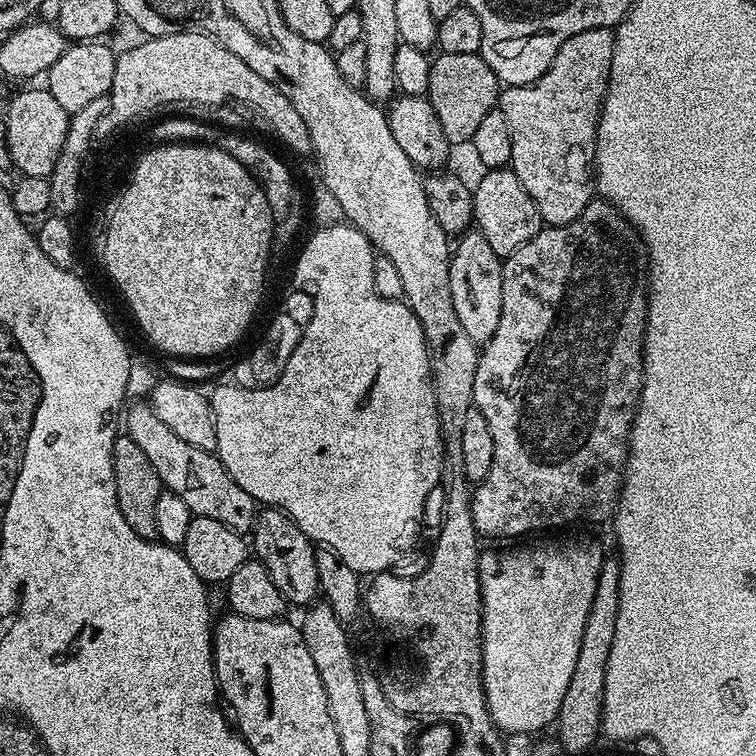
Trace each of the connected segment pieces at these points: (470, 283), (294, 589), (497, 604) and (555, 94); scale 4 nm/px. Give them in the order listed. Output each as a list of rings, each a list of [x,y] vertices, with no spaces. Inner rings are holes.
[[[469,230],[455,241],[454,255],[450,259],[450,294],[454,294],[454,310],[458,310],[458,319],[466,334],[477,344],[483,346],[490,338],[494,338],[494,330],[498,330],[498,318],[502,318],[502,258],[490,250],[490,242],[479,230]]]
[[[264,506],[257,511],[256,521],[253,522],[250,533],[250,548],[255,559],[266,566],[270,578],[274,578],[274,586],[278,586],[278,590],[289,605],[308,606],[317,599],[320,583],[316,565],[316,548],[285,512],[281,512],[275,506]]]
[[[548,540],[545,544],[532,544],[529,548],[508,548],[512,546],[500,546],[497,552],[481,551],[480,561],[478,562],[478,578],[480,579],[480,613],[482,614],[482,622],[480,623],[480,649],[482,650],[482,662],[480,663],[480,673],[482,674],[482,682],[484,683],[484,697],[486,698],[486,706],[490,710],[490,718],[496,723],[501,733],[509,734],[513,732],[525,732],[536,734],[539,728],[544,728],[548,723],[555,721],[560,714],[562,706],[562,698],[566,698],[566,686],[570,686],[570,678],[574,675],[574,666],[578,663],[578,646],[582,646],[582,630],[586,630],[586,614],[590,614],[590,602],[594,602],[594,590],[598,590],[598,574],[602,570],[606,553],[600,544],[595,544],[592,540]]]
[[[610,28],[582,30],[574,38],[566,38],[554,54],[554,62],[533,84],[514,84],[505,87],[498,97],[498,110],[506,114],[512,139],[512,163],[510,165],[518,182],[526,186],[526,194],[538,206],[538,214],[545,225],[555,226],[574,222],[594,199],[594,165],[596,162],[596,124],[600,121],[600,109],[608,93],[610,62],[614,58],[616,33]]]

